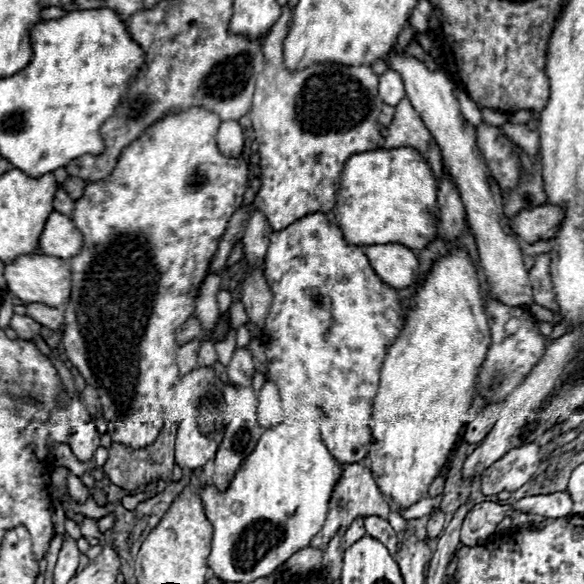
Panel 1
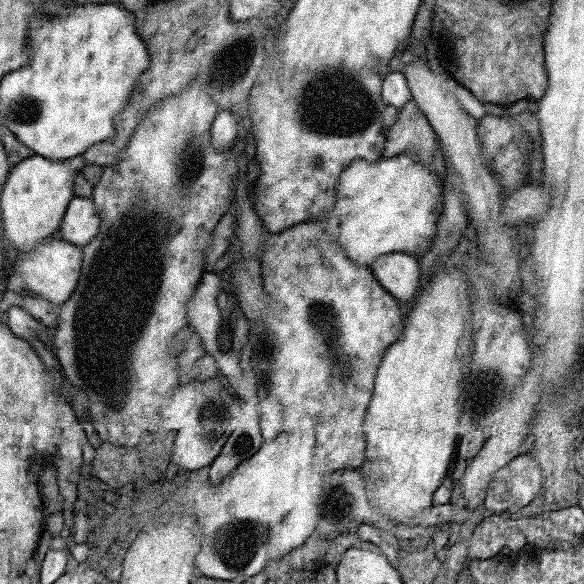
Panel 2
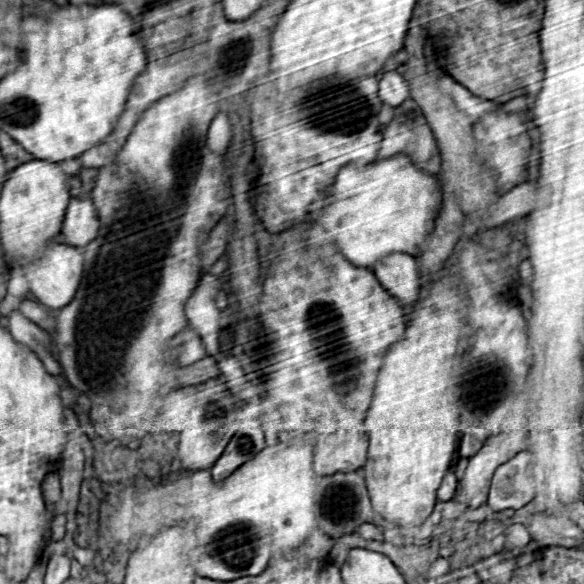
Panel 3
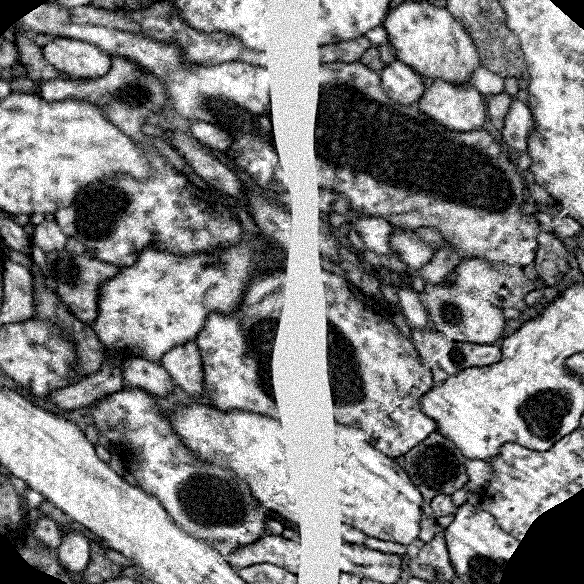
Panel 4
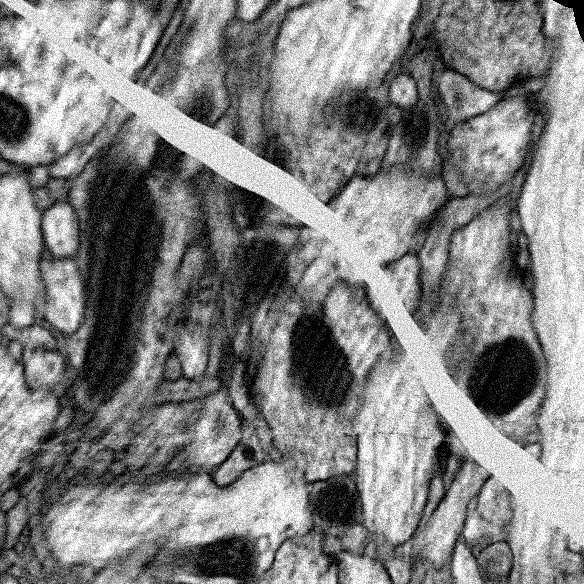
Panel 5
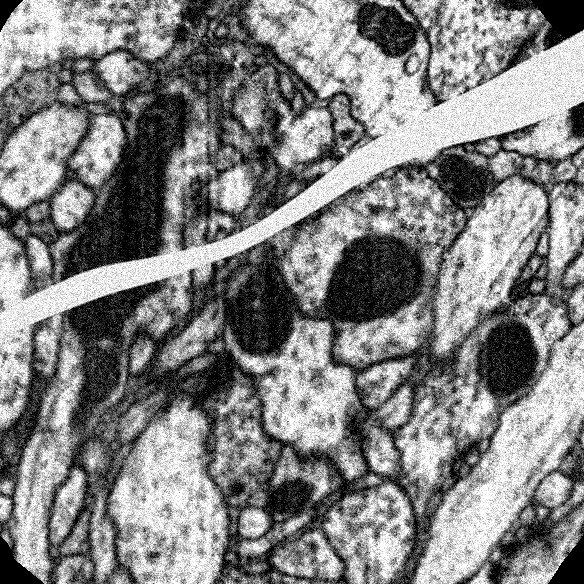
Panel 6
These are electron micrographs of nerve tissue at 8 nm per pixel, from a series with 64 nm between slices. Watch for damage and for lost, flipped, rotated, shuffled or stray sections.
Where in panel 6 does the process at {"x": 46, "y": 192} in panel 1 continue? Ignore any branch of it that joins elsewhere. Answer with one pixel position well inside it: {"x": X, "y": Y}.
{"x": 33, "y": 166}

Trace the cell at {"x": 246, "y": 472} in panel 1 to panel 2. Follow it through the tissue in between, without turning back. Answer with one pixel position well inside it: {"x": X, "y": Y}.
{"x": 267, "y": 508}

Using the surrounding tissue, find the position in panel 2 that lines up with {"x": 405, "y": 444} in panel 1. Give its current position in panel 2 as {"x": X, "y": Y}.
{"x": 403, "y": 452}

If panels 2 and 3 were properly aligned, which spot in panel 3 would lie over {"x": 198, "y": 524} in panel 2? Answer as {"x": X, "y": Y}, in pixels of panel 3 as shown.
{"x": 201, "y": 525}

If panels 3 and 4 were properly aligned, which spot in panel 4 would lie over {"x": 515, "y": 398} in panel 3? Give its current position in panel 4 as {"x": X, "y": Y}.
{"x": 204, "y": 531}

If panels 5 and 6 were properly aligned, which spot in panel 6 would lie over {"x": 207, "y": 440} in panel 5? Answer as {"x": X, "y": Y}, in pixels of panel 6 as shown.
{"x": 304, "y": 122}

